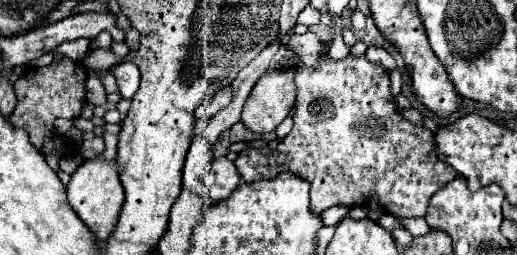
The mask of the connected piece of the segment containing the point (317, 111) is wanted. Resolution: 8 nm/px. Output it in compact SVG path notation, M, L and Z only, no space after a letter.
M313 33L293 35L287 43L287 49L295 51L295 55L299 57L299 71L295 77L295 123L291 133L279 141L273 155L269 155L269 147L249 147L239 153L239 157L235 159L235 167L239 169L243 181L251 183L259 179L273 179L283 171L291 171L311 183L311 211L321 213L333 205L367 207L371 199L375 199L377 205L393 217L425 217L429 199L449 181L453 181L457 177L457 171L437 157L435 139L429 129L415 127L401 117L389 91L391 83L387 71L379 65L369 63L365 57L349 55L343 61L333 61L331 57L321 61L325 45Z

